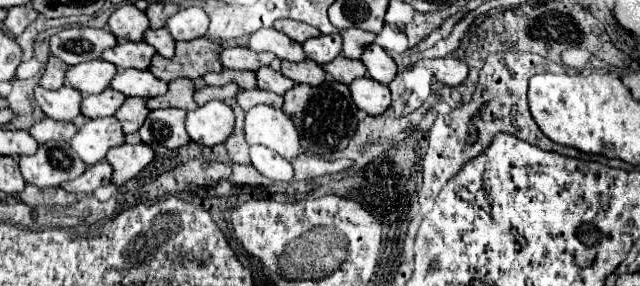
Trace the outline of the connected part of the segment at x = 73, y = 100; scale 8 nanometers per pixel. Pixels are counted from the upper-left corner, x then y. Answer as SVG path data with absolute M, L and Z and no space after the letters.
M37 86L35 100L45 116L61 122L71 122L79 114L81 94L69 86L61 86L59 90L45 90Z

